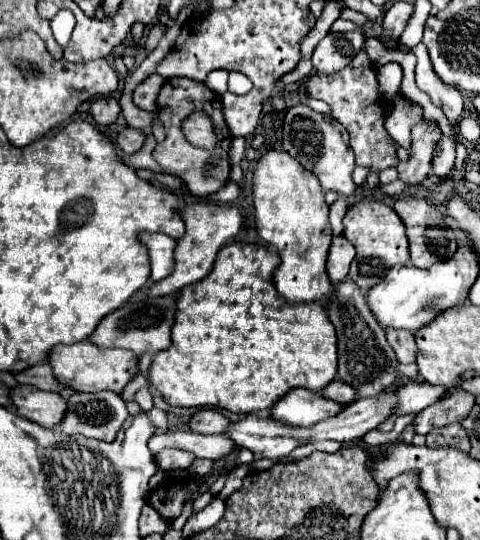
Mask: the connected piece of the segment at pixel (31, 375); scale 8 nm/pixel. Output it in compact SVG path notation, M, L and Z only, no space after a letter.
M48 363L34 365L34 367L18 373L16 379L22 385L32 385L32 387L42 389L42 391L56 391L60 395L70 395L72 393L68 387L62 387L62 383L56 381L56 377L54 377L54 373L52 373Z

